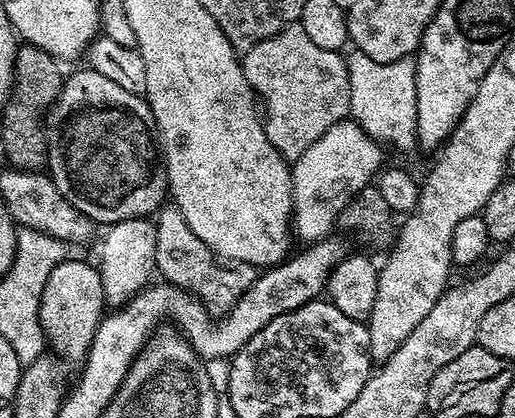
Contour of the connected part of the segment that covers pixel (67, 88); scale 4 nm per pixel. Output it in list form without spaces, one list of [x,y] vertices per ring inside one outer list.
[[[82,68],[64,79],[62,91],[44,119],[44,128],[48,139],[49,177],[62,196],[95,224],[149,218],[162,209],[169,194],[169,181],[159,138],[155,133],[157,125],[142,95],[127,92],[127,88],[119,88],[115,80],[107,80],[107,76],[99,76],[99,72]]]

